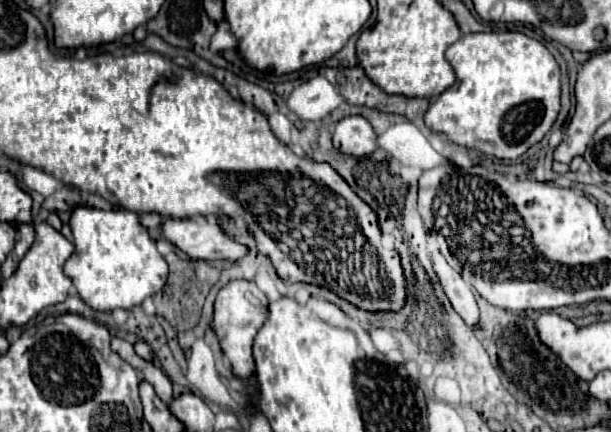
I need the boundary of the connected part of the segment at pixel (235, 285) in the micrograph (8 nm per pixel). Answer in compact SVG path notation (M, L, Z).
M232 280L216 296L212 330L218 336L218 342L220 342L220 348L222 348L224 356L232 364L232 374L238 380L246 382L248 412L252 416L258 412L258 406L256 406L258 386L256 386L256 366L254 366L254 358L252 358L252 340L254 340L258 328L264 324L266 318L268 318L268 300L260 292L260 288L250 280Z

